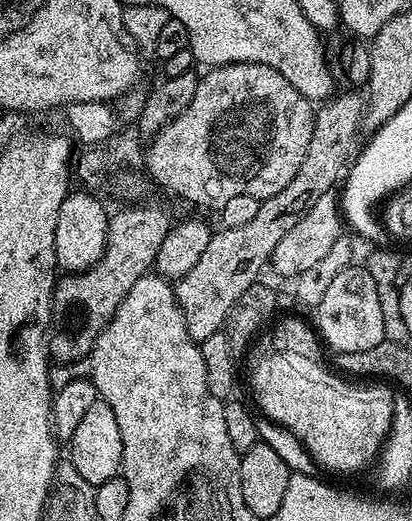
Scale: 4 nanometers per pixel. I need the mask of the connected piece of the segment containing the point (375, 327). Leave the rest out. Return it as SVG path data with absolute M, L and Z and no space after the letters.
M351 264L337 272L331 284L325 289L323 299L316 307L316 313L318 313L317 333L330 350L334 349L335 355L364 352L386 341L384 312L380 312L380 296L376 296L376 280L372 280L365 265Z

